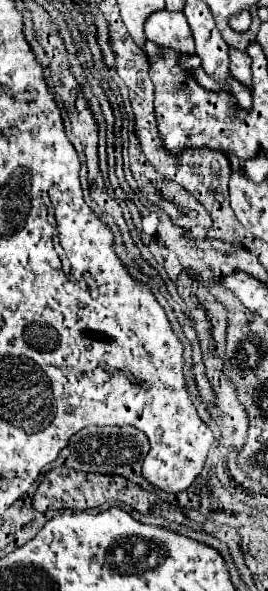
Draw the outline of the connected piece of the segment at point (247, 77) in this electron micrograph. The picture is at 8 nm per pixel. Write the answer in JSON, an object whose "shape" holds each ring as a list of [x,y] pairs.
{"shape":[[[230,49],[230,73],[232,73],[232,77],[252,91],[252,69],[250,69],[250,65],[252,65],[252,59],[248,59],[248,55],[244,51]]]}

